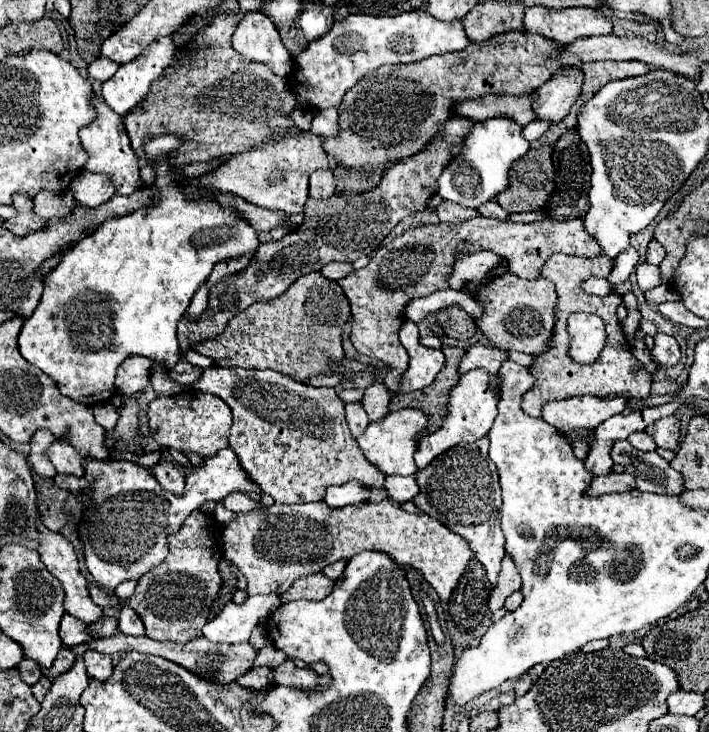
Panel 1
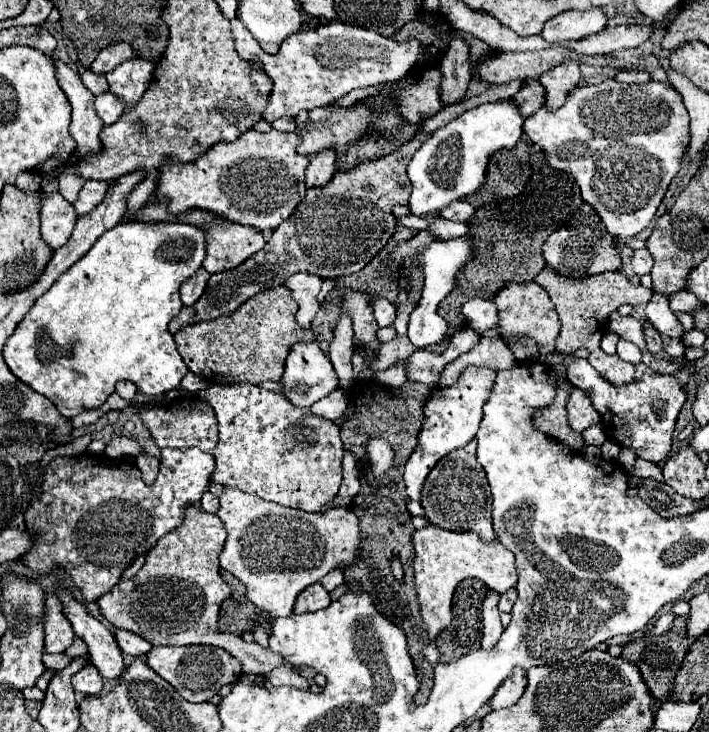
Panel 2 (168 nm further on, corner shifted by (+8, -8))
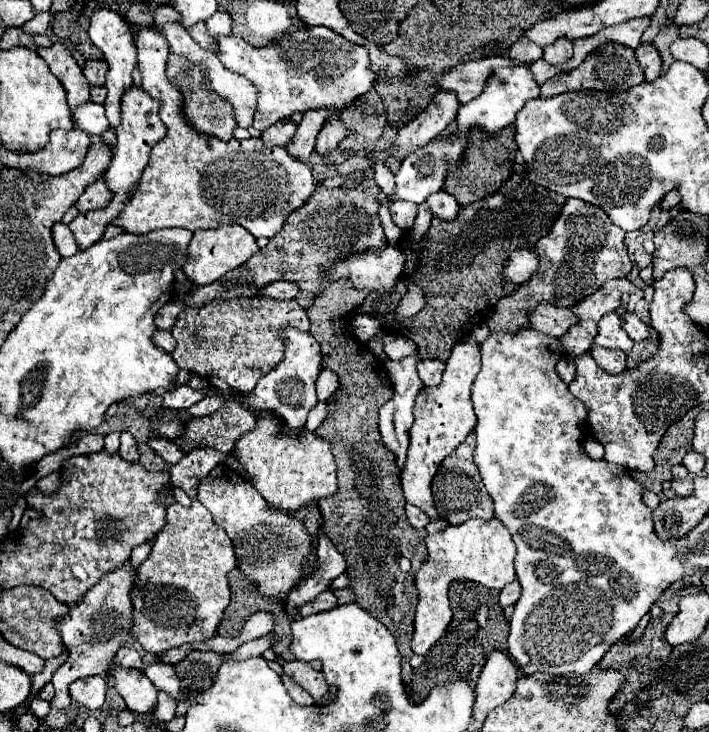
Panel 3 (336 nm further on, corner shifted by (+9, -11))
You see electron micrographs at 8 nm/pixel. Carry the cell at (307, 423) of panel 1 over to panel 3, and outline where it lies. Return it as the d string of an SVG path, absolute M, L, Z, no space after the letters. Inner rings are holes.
M279 417L259 419L253 431L237 439L235 457L251 475L253 487L257 487L271 505L283 511L309 505L311 501L319 501L321 497L329 497L337 491L337 465L329 453L329 443L325 443L325 439L317 439L315 433L305 429L289 431L285 421Z

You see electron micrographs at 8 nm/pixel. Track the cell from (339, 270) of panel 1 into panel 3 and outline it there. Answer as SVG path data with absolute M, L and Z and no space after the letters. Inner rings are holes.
M273 281L257 291L259 297L273 297L273 299L293 299L299 287L291 281Z

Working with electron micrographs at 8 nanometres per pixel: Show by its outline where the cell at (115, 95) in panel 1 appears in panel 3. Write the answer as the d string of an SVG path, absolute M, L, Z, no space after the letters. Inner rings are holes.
M83 103L73 111L73 125L83 129L89 135L101 135L105 127L109 127L105 119L105 109L103 105L97 103Z

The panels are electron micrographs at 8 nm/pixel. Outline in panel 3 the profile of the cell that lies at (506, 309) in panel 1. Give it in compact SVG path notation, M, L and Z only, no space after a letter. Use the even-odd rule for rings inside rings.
M551 303L545 305L537 305L537 309L531 311L531 319L529 319L529 327L545 333L545 335L553 335L553 337L561 337L569 331L569 327L573 327L575 323L579 323L577 315L569 309L559 309Z

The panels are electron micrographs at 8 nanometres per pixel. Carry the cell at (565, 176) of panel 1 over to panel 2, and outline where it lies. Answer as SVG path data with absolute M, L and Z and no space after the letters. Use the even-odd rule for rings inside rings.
M544 152L532 154L532 178L528 182L528 188L520 196L486 204L484 208L476 210L476 216L470 222L470 234L476 238L476 254L474 260L458 274L456 288L438 306L438 314L448 322L448 334L440 344L430 348L430 352L444 352L454 332L466 326L466 320L460 314L464 302L472 298L492 300L492 296L508 282L534 280L534 276L546 266L540 250L544 240L554 230L564 226L574 212L580 210L584 202L580 188L566 172L554 170L544 156Z

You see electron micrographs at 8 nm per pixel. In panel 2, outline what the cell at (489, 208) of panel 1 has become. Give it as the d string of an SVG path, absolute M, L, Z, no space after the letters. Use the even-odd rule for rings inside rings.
M456 200L454 204L450 204L450 208L442 210L442 216L456 222L470 222L474 218L474 212L476 208L472 208L466 200Z

